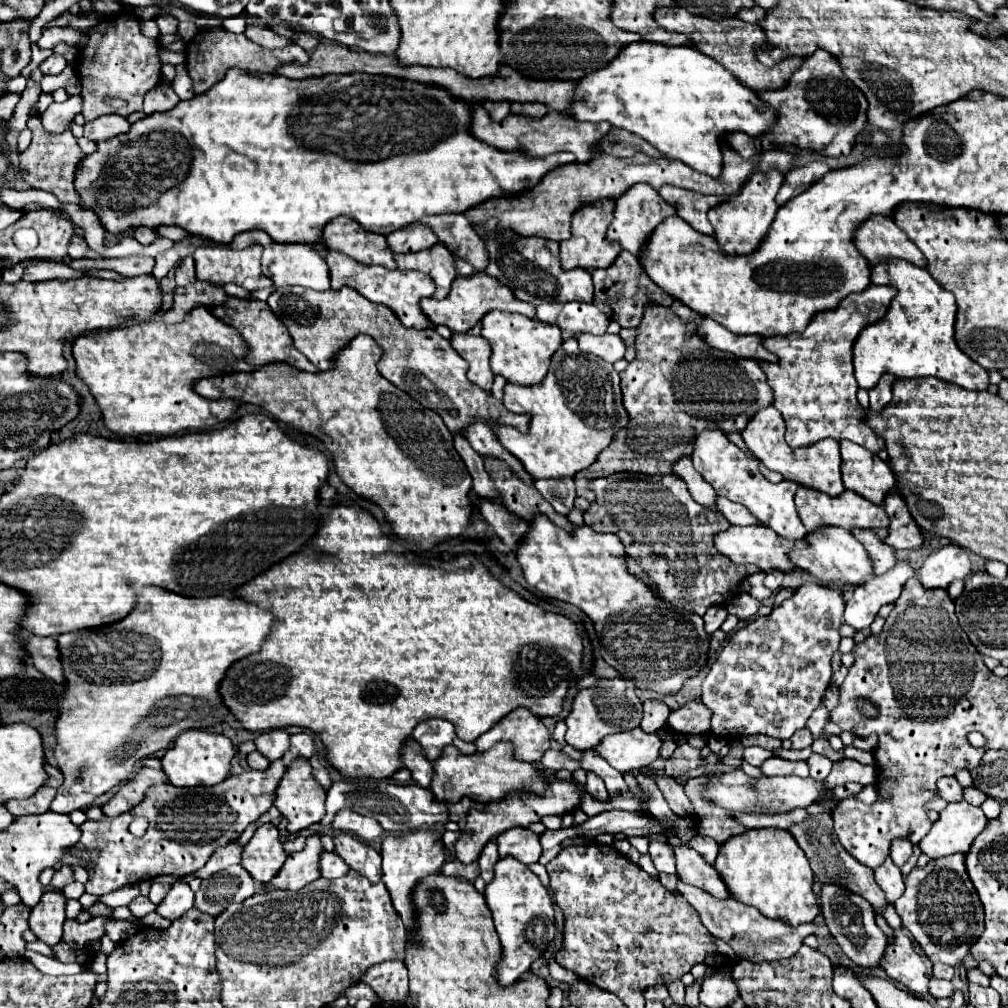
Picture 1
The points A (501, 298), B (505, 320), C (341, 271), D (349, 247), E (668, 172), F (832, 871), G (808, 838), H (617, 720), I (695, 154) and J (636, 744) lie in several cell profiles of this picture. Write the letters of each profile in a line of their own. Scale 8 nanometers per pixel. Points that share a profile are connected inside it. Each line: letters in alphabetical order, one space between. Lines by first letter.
A
B
C
D
E
F G
H
I
J

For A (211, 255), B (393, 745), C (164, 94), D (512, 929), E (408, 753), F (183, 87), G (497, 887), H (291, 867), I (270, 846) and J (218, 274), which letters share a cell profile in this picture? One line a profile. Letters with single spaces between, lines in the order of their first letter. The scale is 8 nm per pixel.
A J
B
C
D G
E
F
H
I

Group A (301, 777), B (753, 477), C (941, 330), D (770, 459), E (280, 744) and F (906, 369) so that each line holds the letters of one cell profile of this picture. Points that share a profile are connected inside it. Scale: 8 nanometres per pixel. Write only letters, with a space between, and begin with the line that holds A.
A
B
C F
D
E

